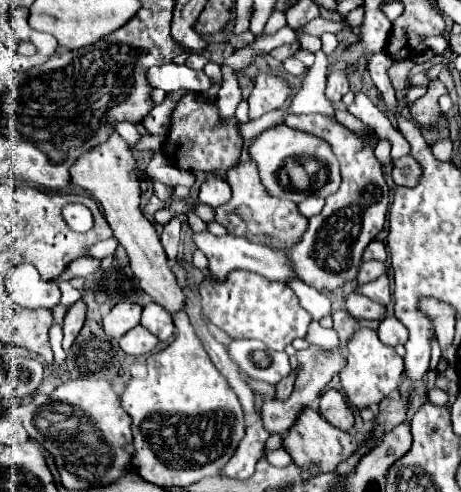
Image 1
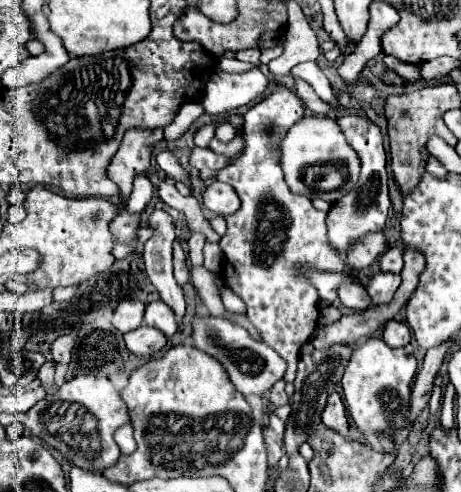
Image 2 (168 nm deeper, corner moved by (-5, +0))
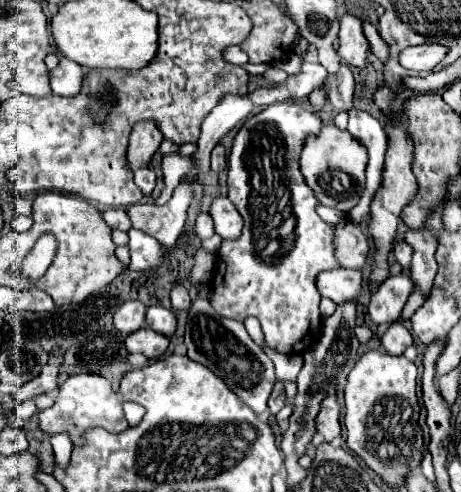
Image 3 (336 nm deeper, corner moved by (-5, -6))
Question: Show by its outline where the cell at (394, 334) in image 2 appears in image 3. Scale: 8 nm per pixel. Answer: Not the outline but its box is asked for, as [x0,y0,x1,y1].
[380,323,412,355]

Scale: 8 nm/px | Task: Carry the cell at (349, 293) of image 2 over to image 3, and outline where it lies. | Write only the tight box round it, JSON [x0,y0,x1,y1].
[316,267,362,303]

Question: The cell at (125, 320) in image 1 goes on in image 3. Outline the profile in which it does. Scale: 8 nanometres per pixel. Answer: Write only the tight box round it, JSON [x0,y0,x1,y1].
[114,301,146,333]

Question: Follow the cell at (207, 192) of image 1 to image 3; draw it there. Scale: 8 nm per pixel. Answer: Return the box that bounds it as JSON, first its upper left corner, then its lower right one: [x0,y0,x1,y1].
[210,197,242,239]

